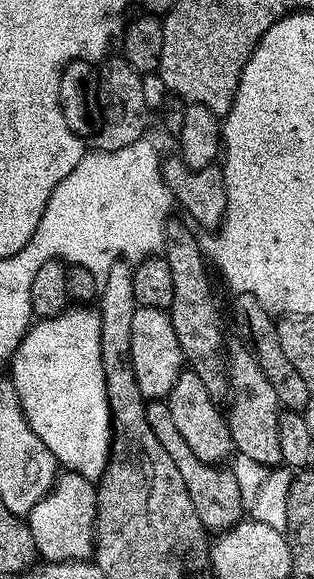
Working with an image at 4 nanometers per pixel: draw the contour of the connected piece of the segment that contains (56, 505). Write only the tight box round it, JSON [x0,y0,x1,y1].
[26,470,96,563]

